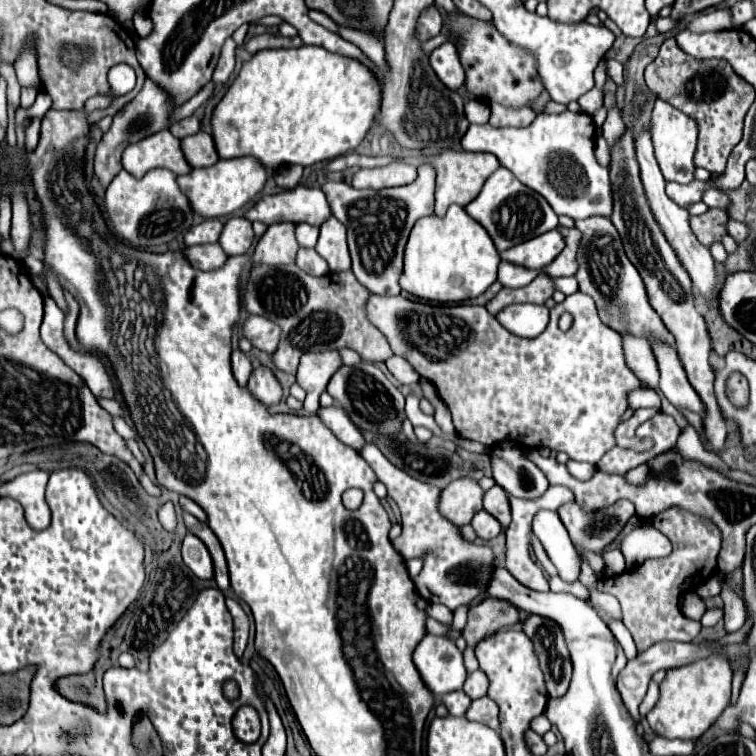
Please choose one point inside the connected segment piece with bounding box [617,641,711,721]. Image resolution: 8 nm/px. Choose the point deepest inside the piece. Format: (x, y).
(633, 681)

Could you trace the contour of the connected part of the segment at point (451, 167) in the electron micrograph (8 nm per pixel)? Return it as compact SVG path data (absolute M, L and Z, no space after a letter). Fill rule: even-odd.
M447 149L439 155L431 155L431 157L417 157L413 163L415 165L429 163L429 165L435 167L435 173L437 173L435 215L437 217L443 217L451 203L457 203L461 207L471 203L481 193L483 183L487 181L487 177L501 167L499 159L493 153L467 153L467 151L453 151L453 149Z

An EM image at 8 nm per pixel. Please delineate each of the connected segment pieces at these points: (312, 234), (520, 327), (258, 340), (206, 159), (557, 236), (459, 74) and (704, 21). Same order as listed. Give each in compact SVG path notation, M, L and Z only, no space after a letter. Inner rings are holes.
M299 223L299 225L295 227L295 235L297 235L297 241L299 241L301 247L315 247L319 229L313 229L313 227L307 225L307 223Z
M509 305L497 315L497 321L519 337L537 337L549 323L549 309L545 305Z
M251 315L247 319L247 323L243 325L243 333L253 343L253 347L265 353L273 353L277 349L277 343L281 341L281 327L277 327L277 323L273 323L271 319L259 315Z
M199 131L197 135L189 135L181 139L181 147L191 167L211 167L213 163L219 161L215 141L209 133Z
M553 229L535 239L519 243L517 247L501 251L501 259L541 271L563 251L563 247L565 247L565 239L563 239L561 231Z
M443 43L431 53L431 67L449 89L461 89L465 85L465 71L453 43Z
M729 9L703 13L687 25L687 29L691 31L719 31L719 29L731 29L731 27L733 27L733 15Z

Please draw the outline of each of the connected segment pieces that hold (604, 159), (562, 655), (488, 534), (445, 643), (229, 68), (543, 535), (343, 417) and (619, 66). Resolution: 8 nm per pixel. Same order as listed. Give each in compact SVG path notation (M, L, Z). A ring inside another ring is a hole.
M601 133L597 135L597 141L595 141L595 155L597 155L597 161L599 161L599 163L609 165L611 153L609 153L609 147L607 147L607 143L605 143L605 139L603 139Z
M529 615L523 621L523 631L535 645L549 697L561 697L573 675L573 663L565 647L565 637L561 635L561 627L541 615Z
M485 509L479 511L479 513L473 517L471 525L473 525L473 529L477 531L477 535L479 535L481 539L485 539L485 541L497 537L499 531L501 531L501 523L497 523L497 519L493 519L493 515L489 515Z
M427 633L427 635L421 639L421 643L417 645L417 649L415 649L415 653L413 653L413 661L415 661L417 669L419 669L425 685L429 685L431 693L437 695L437 697L461 689L463 683L465 683L465 679L467 679L467 669L465 669L465 665L463 665L463 653L457 649L455 641L449 639L447 635L437 637L437 635Z
M227 39L223 51L221 51L221 57L219 57L216 70L213 73L213 80L215 83L226 84L229 81L229 77L233 73L235 68L237 45L233 39Z
M539 511L533 519L533 533L543 543L543 549L559 571L559 577L563 581L575 581L579 577L579 559L559 515Z
M333 405L333 407L321 407L321 409L317 411L317 415L319 415L321 421L335 433L335 437L337 437L339 441L343 441L345 445L361 451L365 439L363 439L359 427L347 417L347 413L345 413L341 407L337 407L337 405Z
M614 59L606 60L606 73L617 86L620 86L624 82L623 71L624 67L622 63Z

